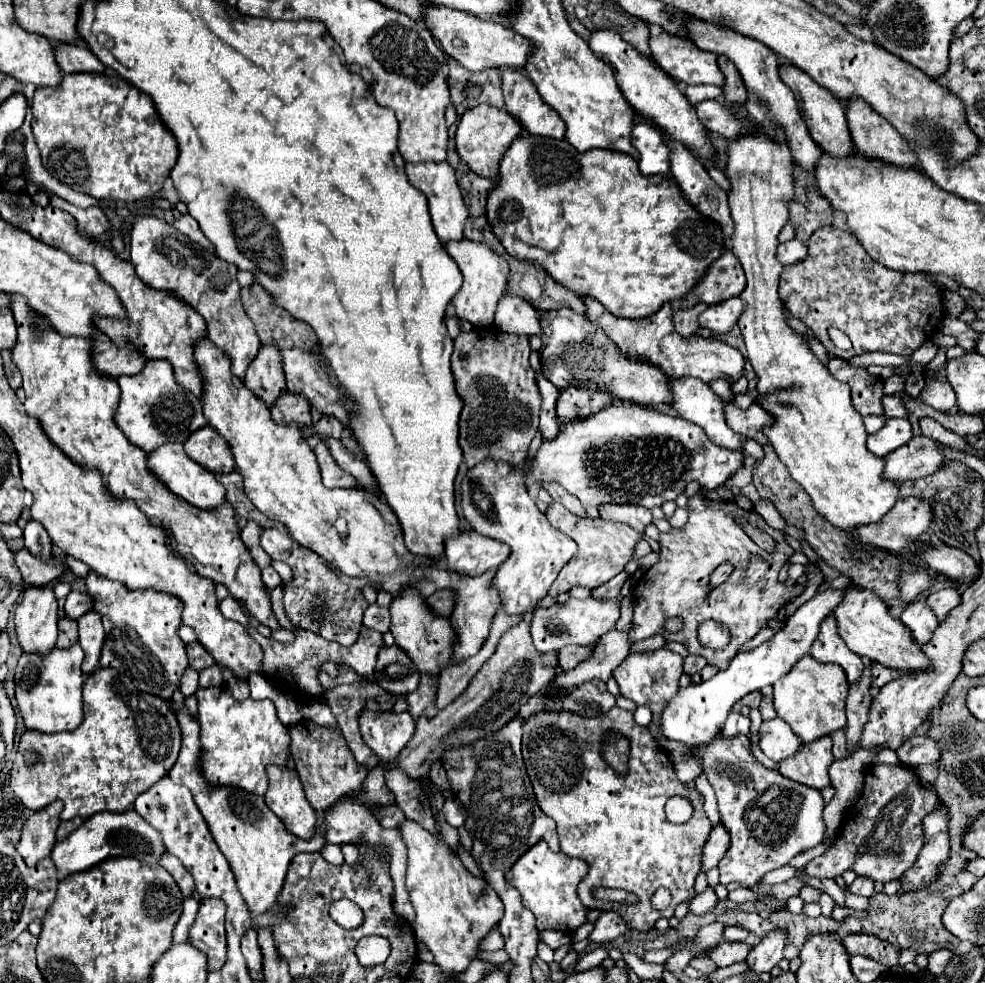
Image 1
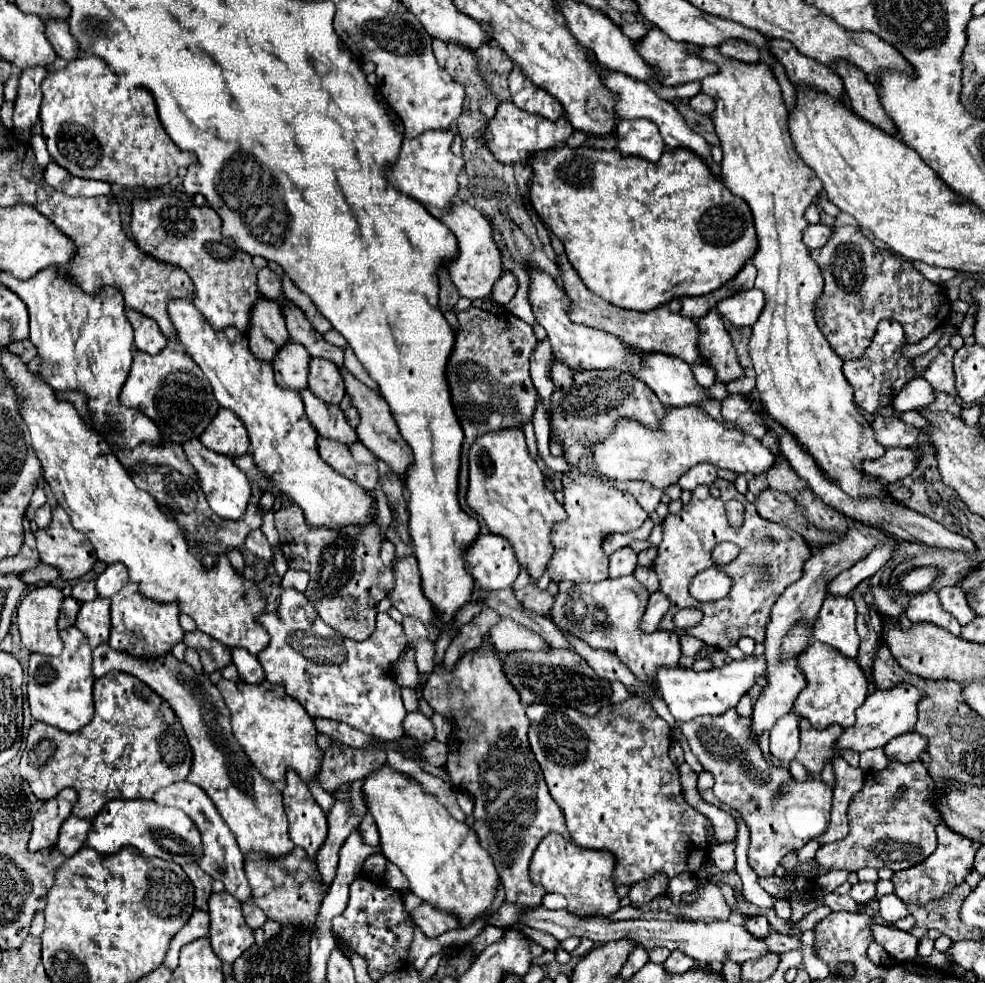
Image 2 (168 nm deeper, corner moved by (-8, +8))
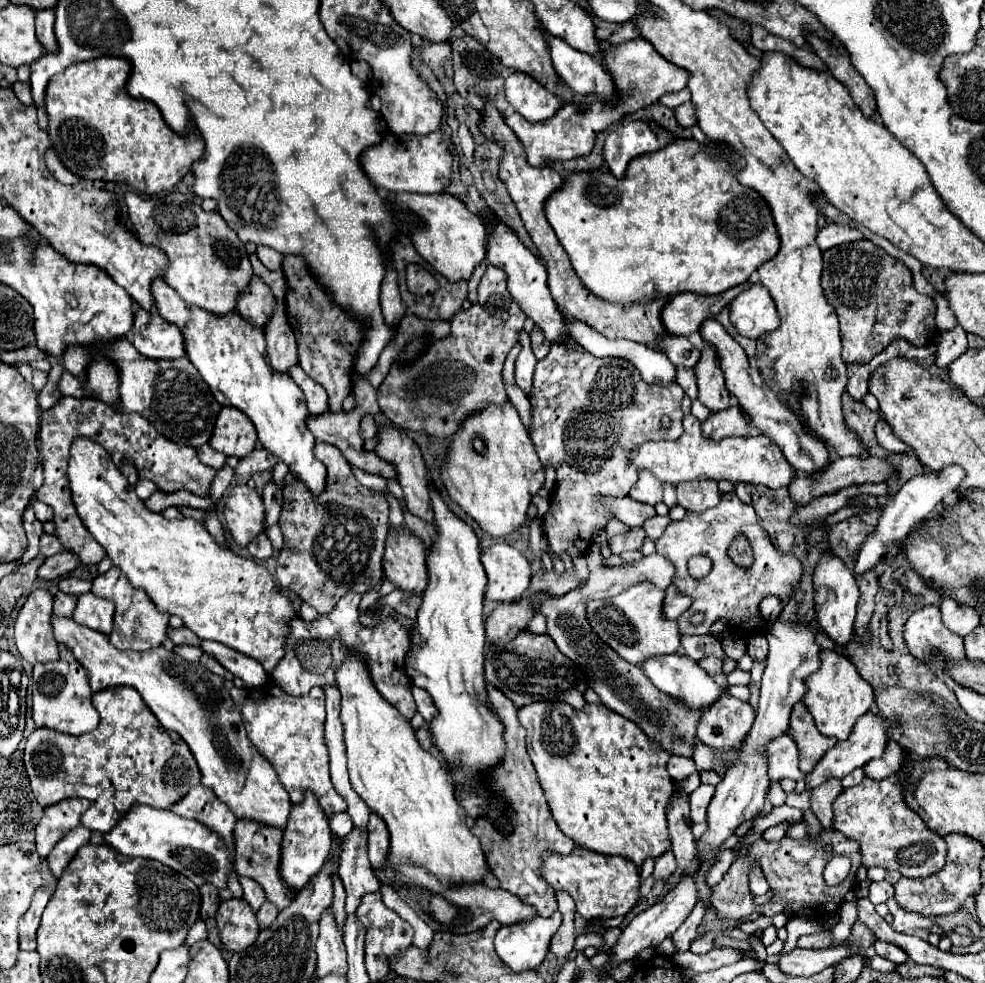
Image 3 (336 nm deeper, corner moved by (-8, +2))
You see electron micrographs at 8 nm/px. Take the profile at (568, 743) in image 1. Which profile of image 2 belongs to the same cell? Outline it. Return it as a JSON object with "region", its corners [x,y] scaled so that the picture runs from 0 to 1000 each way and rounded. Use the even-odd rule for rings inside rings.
{"region":[[[638,709],[631,715],[615,717],[605,727],[597,729],[581,719],[542,715],[534,719],[540,733],[536,752],[544,774],[552,786],[560,813],[575,831],[575,841],[589,862],[613,864],[625,870],[625,900],[644,900],[660,894],[666,886],[684,892],[688,888],[707,888],[719,870],[717,845],[721,833],[705,825],[690,801],[686,778],[678,770],[680,740],[666,727],[662,717],[650,709]]]}

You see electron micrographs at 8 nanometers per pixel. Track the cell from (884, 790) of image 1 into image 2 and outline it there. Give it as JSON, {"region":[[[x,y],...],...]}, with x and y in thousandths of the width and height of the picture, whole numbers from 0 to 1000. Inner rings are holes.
{"region":[[[904,774],[899,782],[879,786],[877,801],[861,819],[859,829],[863,847],[859,854],[839,858],[828,866],[832,884],[837,888],[845,884],[871,886],[875,882],[902,882],[906,886],[916,886],[936,878],[950,864],[948,843],[954,837],[954,827],[944,815],[948,801],[950,799],[936,774],[922,778]]]}

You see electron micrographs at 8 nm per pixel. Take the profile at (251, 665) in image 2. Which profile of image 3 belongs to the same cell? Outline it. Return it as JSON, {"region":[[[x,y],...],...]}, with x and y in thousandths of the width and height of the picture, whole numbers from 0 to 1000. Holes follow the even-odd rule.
{"region":[[[205,652],[203,656],[209,664],[213,664],[215,668],[219,668],[221,674],[225,674],[238,689],[246,691],[248,699],[252,701],[260,701],[270,697],[272,693],[272,685],[268,683],[268,679],[264,674],[260,674],[256,668],[244,666],[242,662],[236,662],[231,658],[227,658],[225,654],[219,652]]]}

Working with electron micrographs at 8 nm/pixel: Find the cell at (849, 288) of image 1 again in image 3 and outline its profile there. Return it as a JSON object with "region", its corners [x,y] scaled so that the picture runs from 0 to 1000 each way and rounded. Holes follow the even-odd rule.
{"region":[[[879,243],[841,253],[835,257],[835,263],[835,294],[851,318],[855,365],[859,371],[881,369],[908,343],[918,343],[930,353],[948,347],[952,339],[948,329],[950,308],[928,294],[926,278],[914,263],[904,261]]]}

